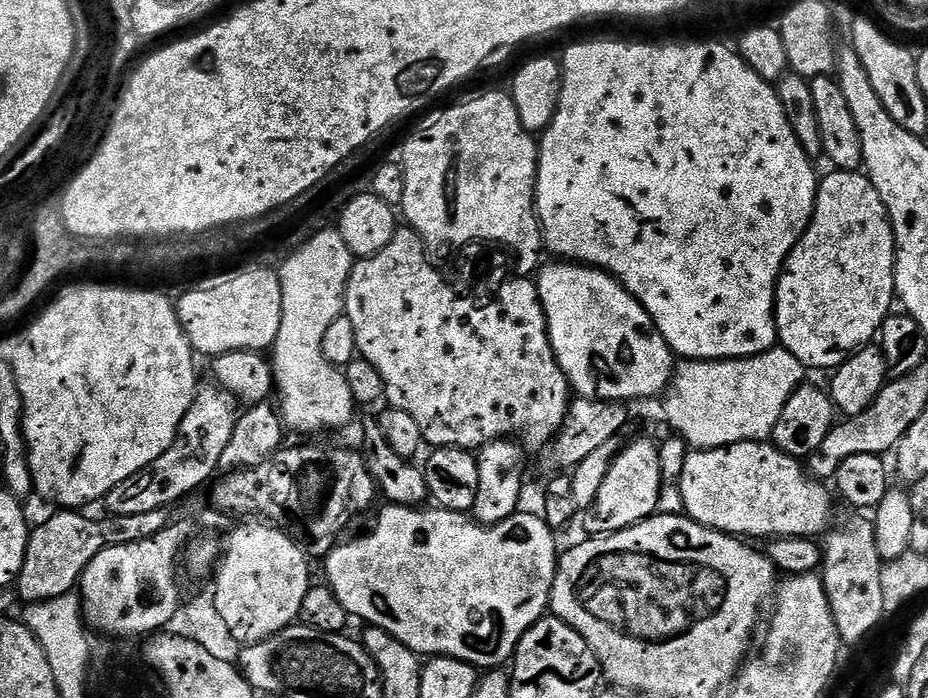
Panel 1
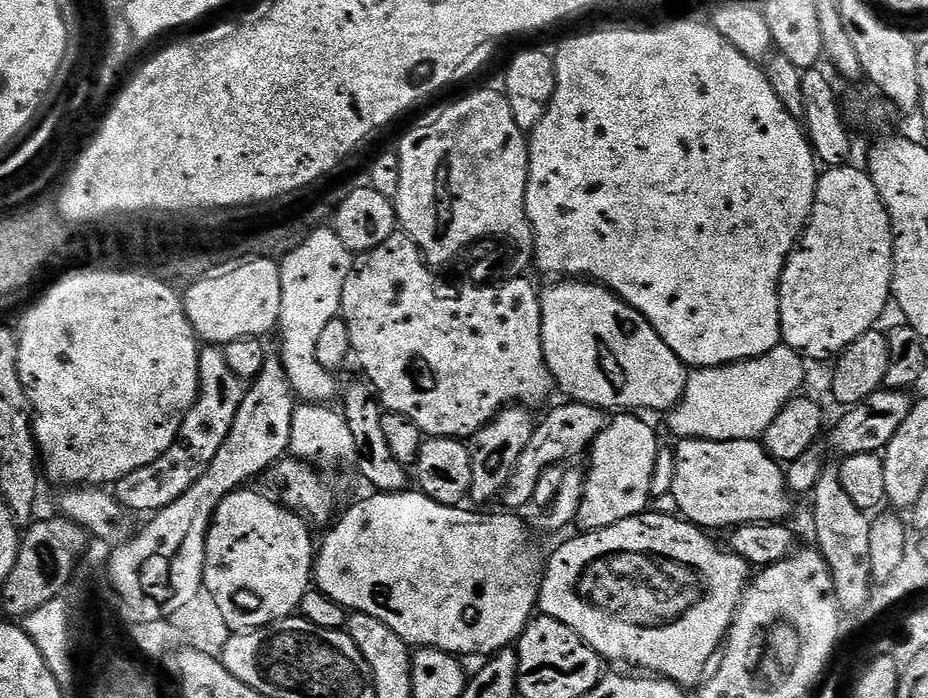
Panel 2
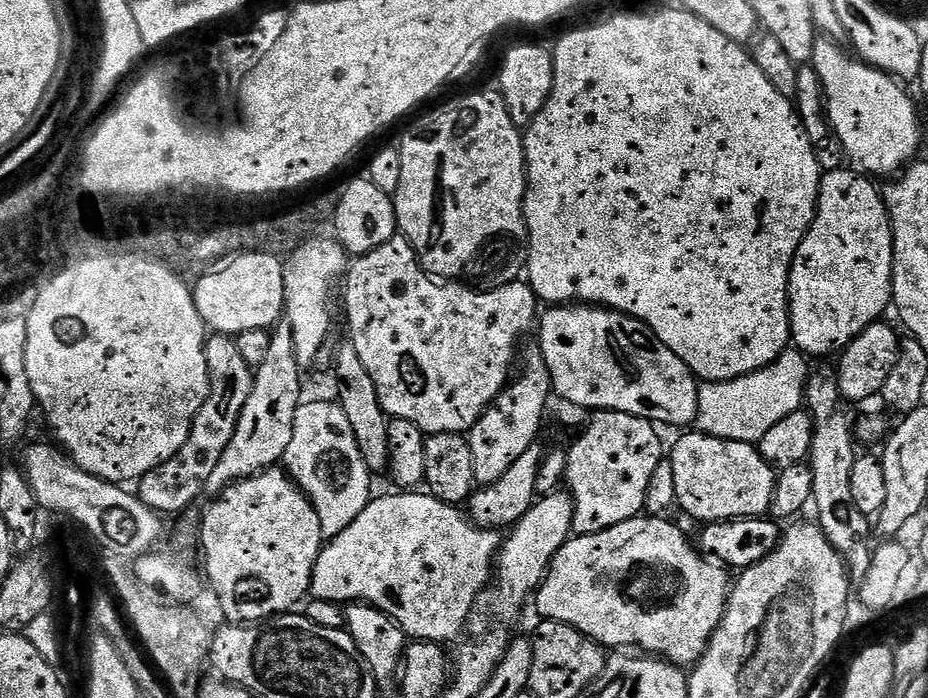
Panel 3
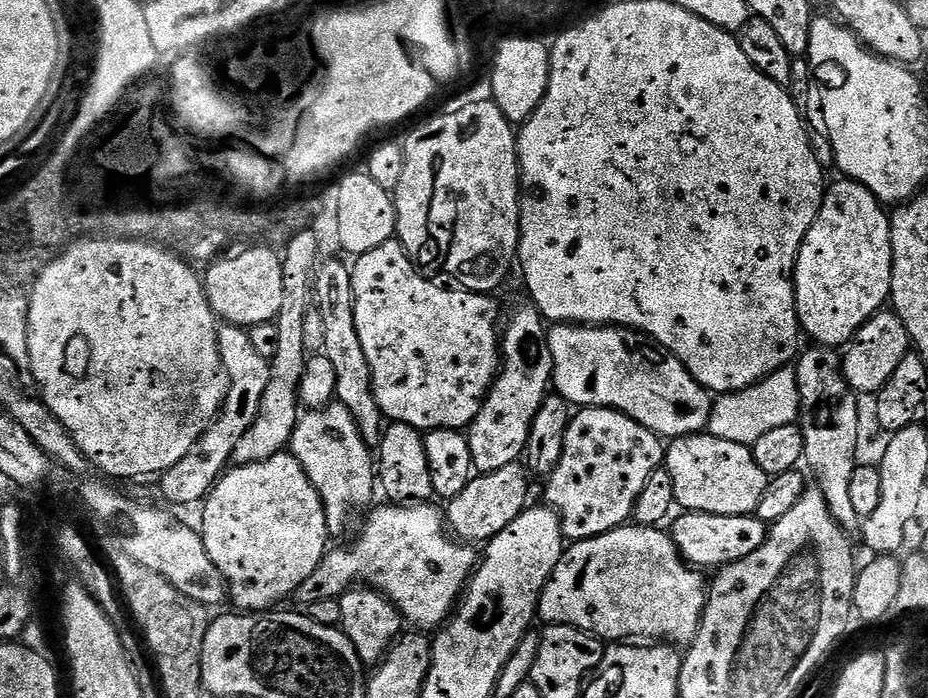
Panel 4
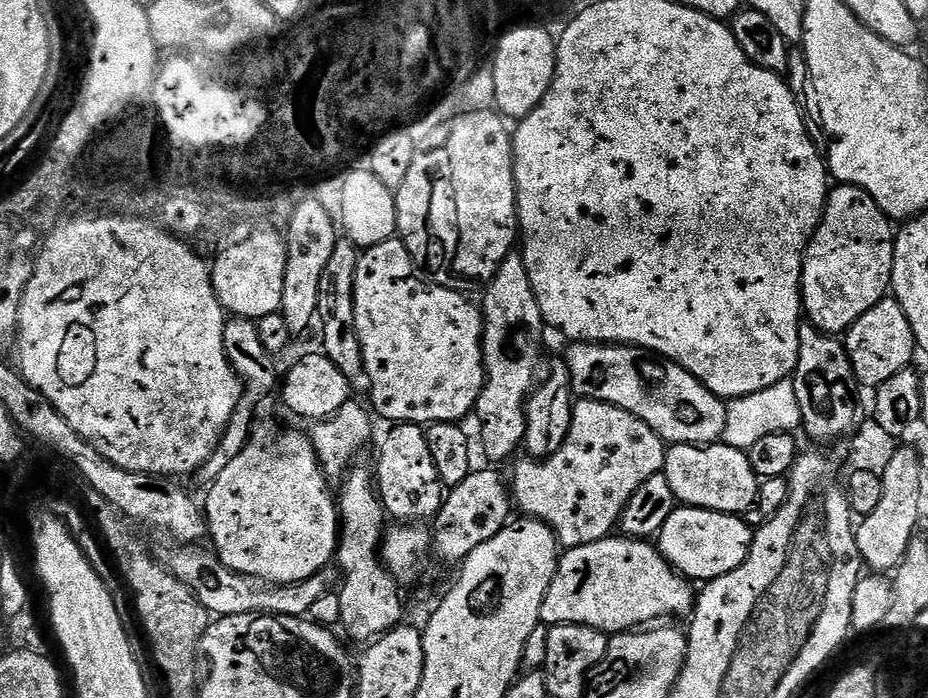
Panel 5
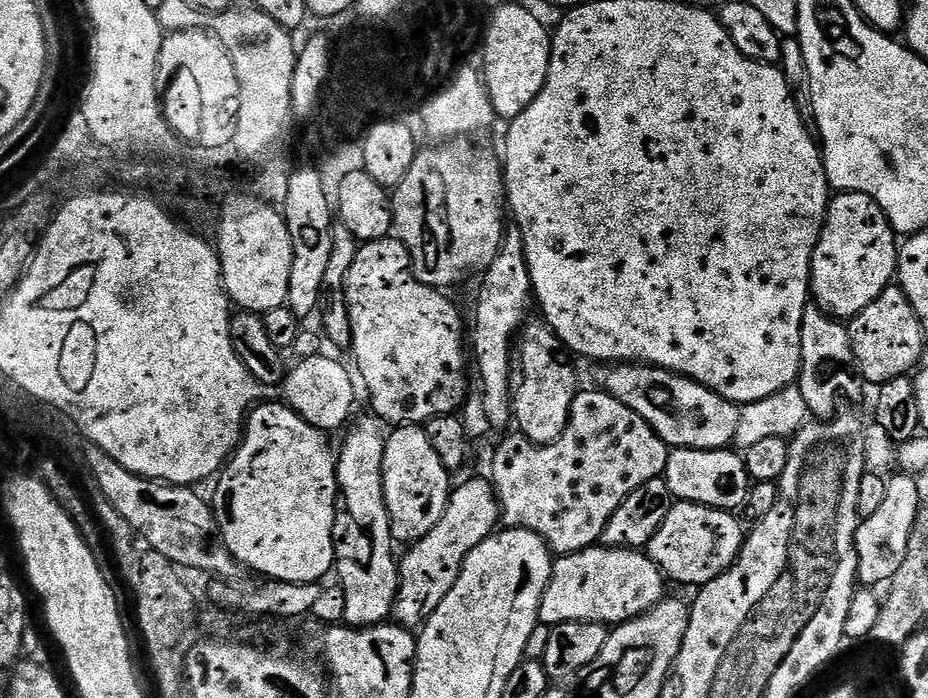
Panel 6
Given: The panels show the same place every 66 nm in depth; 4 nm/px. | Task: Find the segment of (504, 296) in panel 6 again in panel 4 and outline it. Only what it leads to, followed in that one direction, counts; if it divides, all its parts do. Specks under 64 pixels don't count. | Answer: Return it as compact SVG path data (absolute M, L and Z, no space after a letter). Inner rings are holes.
M525 302L513 310L508 325L505 328L503 325L500 371L466 432L477 473L502 470L502 466L515 464L525 455L532 423L552 387L552 355L546 321L535 304Z

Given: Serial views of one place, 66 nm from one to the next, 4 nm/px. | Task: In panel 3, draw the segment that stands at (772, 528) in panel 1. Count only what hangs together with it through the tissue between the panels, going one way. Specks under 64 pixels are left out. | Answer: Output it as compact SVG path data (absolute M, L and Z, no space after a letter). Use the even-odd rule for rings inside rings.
M699 430L684 434L670 448L679 511L699 522L715 522L760 518L771 509L777 473L757 445L714 438Z

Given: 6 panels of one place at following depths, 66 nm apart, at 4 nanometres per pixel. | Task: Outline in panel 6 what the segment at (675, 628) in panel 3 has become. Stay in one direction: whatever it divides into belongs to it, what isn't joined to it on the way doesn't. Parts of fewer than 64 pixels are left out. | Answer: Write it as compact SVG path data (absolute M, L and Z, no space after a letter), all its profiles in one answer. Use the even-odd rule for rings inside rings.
M607 546L583 548L553 563L552 577L540 603L540 623L551 626L581 620L605 626L624 624L665 599L664 584L664 573L643 551Z

